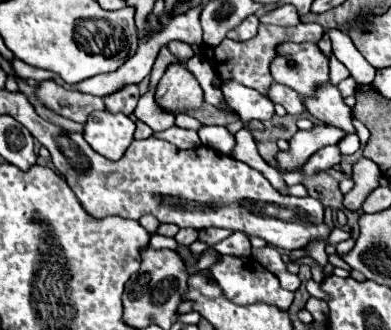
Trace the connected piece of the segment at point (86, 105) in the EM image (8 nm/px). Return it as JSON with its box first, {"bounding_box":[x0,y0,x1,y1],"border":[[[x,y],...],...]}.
{"bounding_box":[37,82,105,124],"border":[[[41,82],[37,88],[37,98],[57,114],[75,120],[79,124],[87,122],[87,116],[93,110],[105,110],[105,102],[99,96],[81,94],[81,92],[69,92],[61,88],[55,82]]]}

